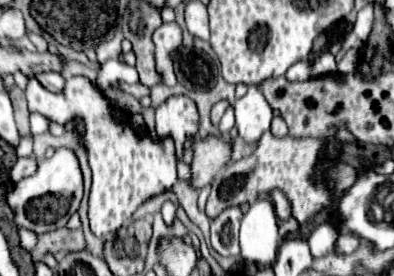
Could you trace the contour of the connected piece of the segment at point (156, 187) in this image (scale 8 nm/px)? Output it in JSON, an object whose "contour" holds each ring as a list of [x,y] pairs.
{"contour":[[[72,76],[66,82],[62,94],[54,94],[50,98],[26,98],[30,112],[38,112],[48,116],[58,124],[68,124],[78,120],[78,134],[80,142],[88,152],[88,164],[92,170],[92,188],[88,200],[88,218],[90,230],[94,236],[104,238],[106,234],[116,232],[124,226],[136,208],[150,200],[152,196],[170,190],[176,184],[176,148],[172,138],[158,138],[152,140],[150,132],[138,134],[128,114],[124,112],[122,118],[116,118],[116,106],[96,90],[96,86],[84,76]]]}

